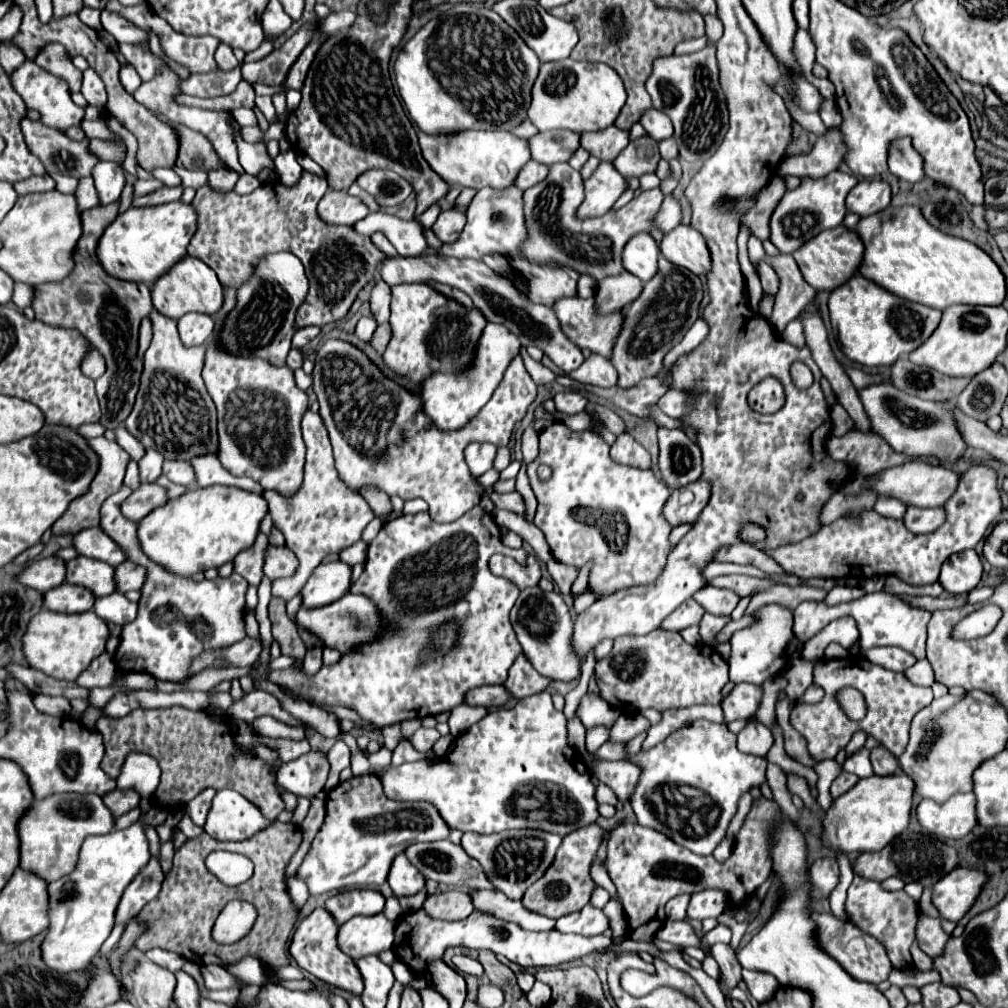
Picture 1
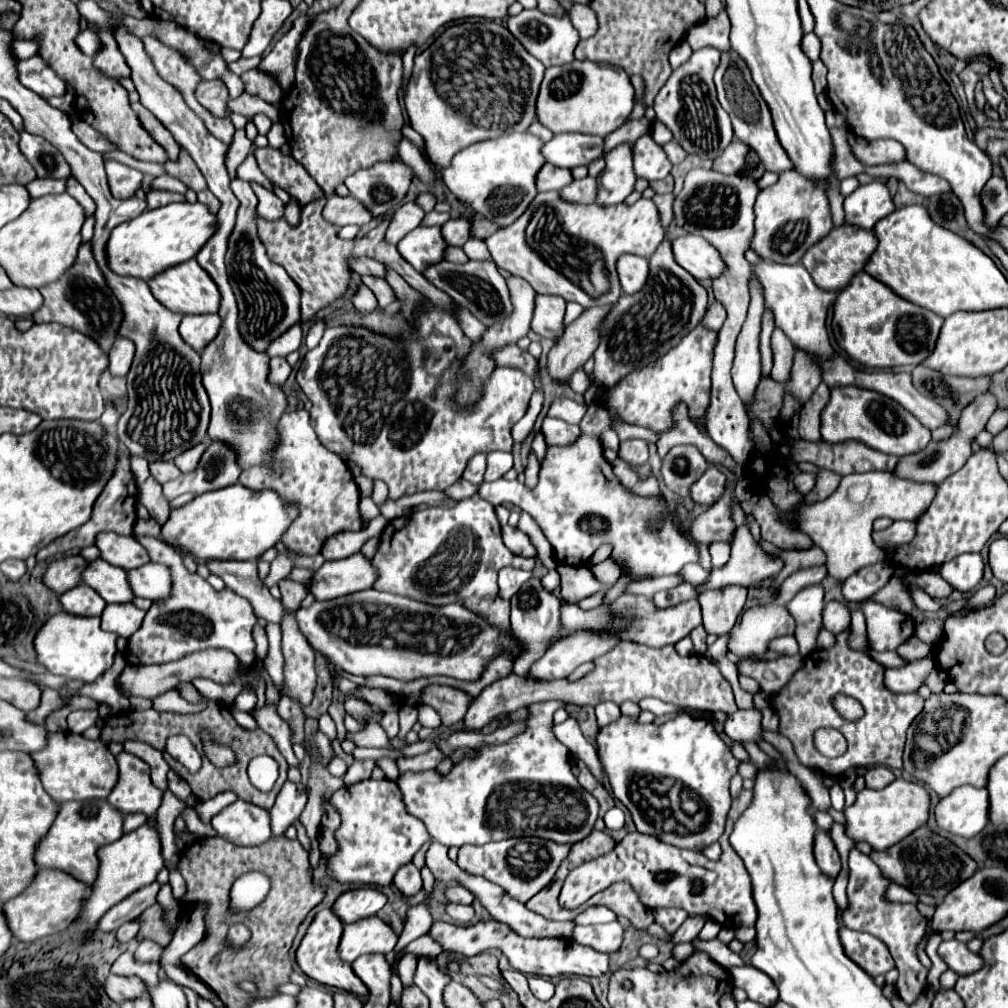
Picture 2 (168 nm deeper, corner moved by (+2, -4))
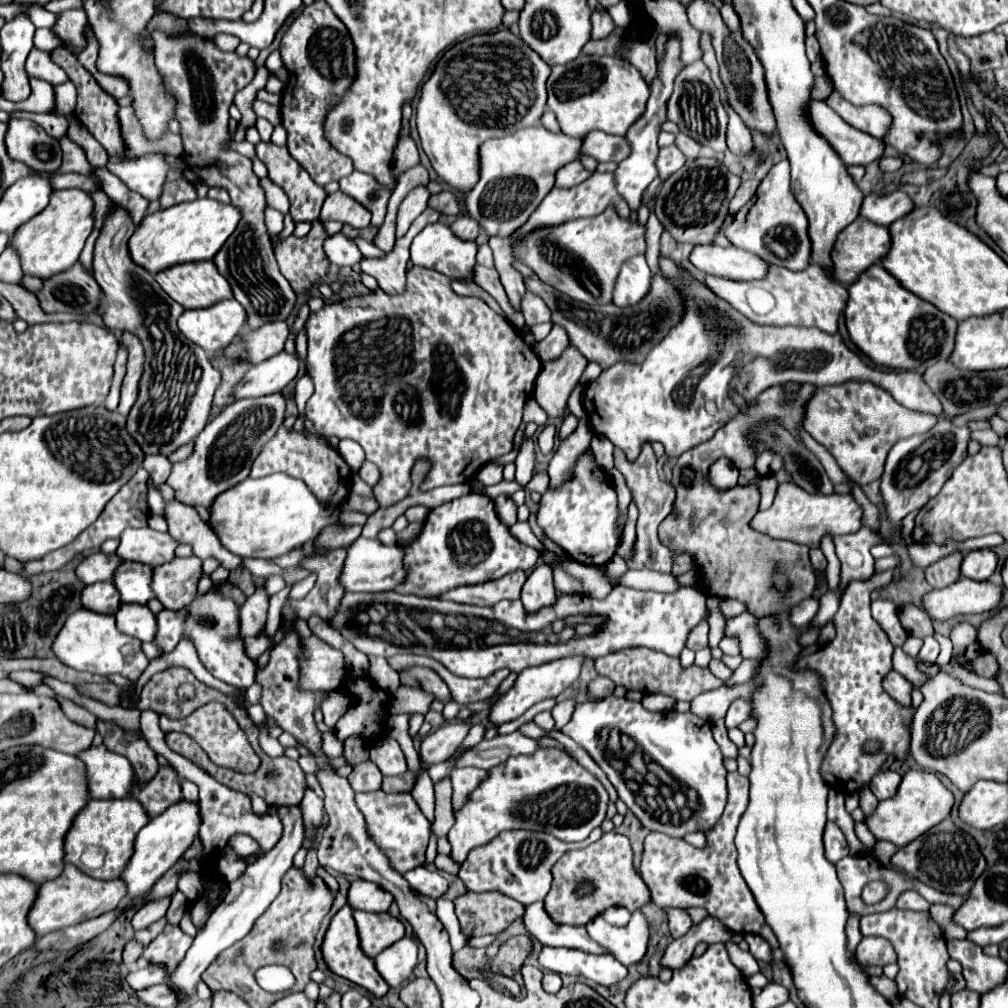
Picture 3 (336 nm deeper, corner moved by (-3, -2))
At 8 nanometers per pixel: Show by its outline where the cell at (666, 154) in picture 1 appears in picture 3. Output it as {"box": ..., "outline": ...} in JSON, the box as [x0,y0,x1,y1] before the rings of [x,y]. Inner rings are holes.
{"box":[676,133,702,159],"outline":[[[678,133],[678,135],[676,135],[676,145],[678,145],[680,151],[686,155],[686,159],[696,159],[698,153],[700,153],[700,149],[702,149],[700,143],[696,143],[692,137],[688,137],[688,135],[684,135],[684,133]]]}

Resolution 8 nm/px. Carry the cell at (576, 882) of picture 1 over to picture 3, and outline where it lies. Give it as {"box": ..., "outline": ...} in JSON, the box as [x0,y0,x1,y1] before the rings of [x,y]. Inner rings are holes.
{"box":[546,833,650,925],"outline":[[[604,833],[600,841],[588,845],[580,851],[568,851],[554,867],[552,867],[552,889],[546,895],[546,911],[556,925],[586,925],[608,907],[628,907],[628,911],[642,909],[650,901],[650,891],[646,883],[642,883],[640,875],[634,869],[634,853],[628,837],[620,833]],[[582,883],[592,883],[590,895],[576,895],[576,889]]]}

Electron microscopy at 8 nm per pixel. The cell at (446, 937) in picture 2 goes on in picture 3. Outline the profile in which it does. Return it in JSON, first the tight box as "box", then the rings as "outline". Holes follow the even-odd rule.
{"box":[538,947,628,987],"outline":[[[544,947],[538,959],[542,967],[550,971],[586,977],[604,987],[616,985],[628,973],[628,969],[612,955],[588,955],[584,951],[570,951],[562,947]]]}

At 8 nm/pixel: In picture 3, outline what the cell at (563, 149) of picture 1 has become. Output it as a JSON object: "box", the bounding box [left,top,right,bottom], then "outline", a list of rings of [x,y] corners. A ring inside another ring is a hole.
{"box":[582,131,630,161],"outline":[[[592,131],[592,135],[584,137],[584,149],[582,153],[588,153],[596,157],[598,161],[624,161],[630,155],[630,143],[626,137],[610,135],[604,131]]]}

